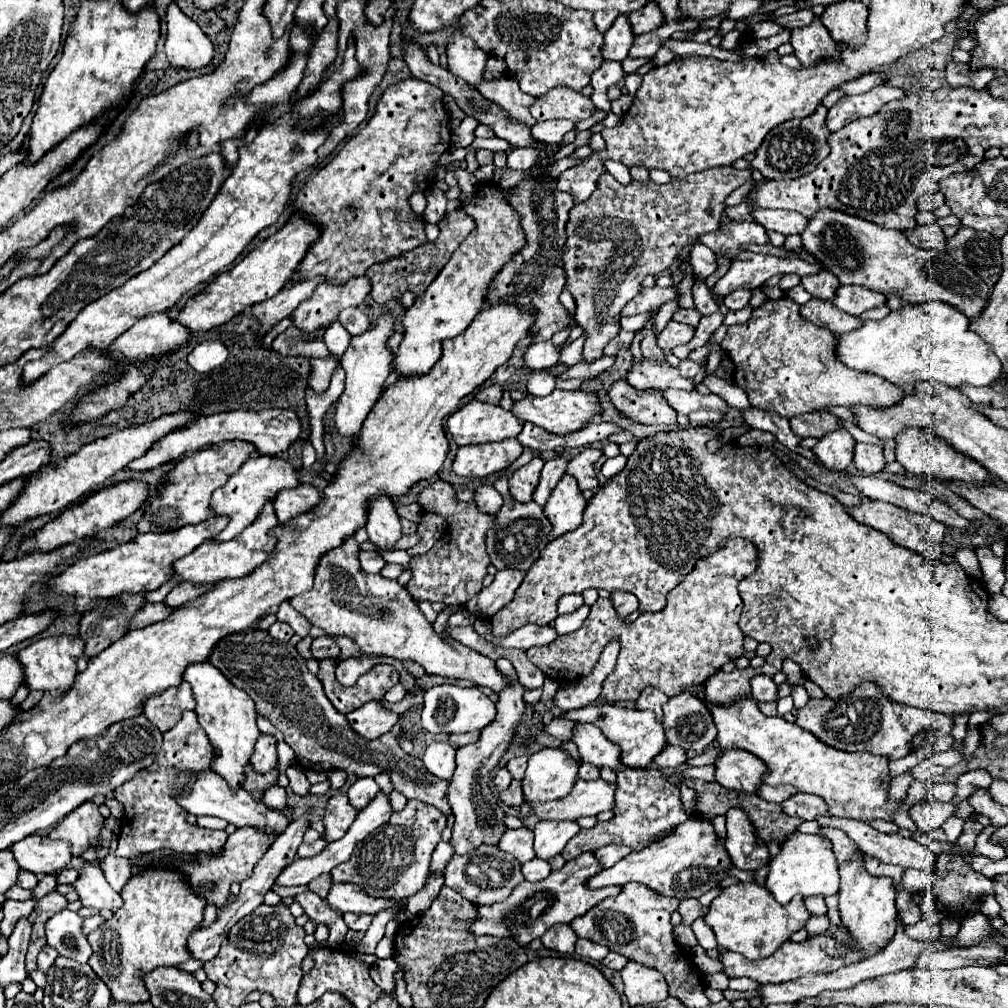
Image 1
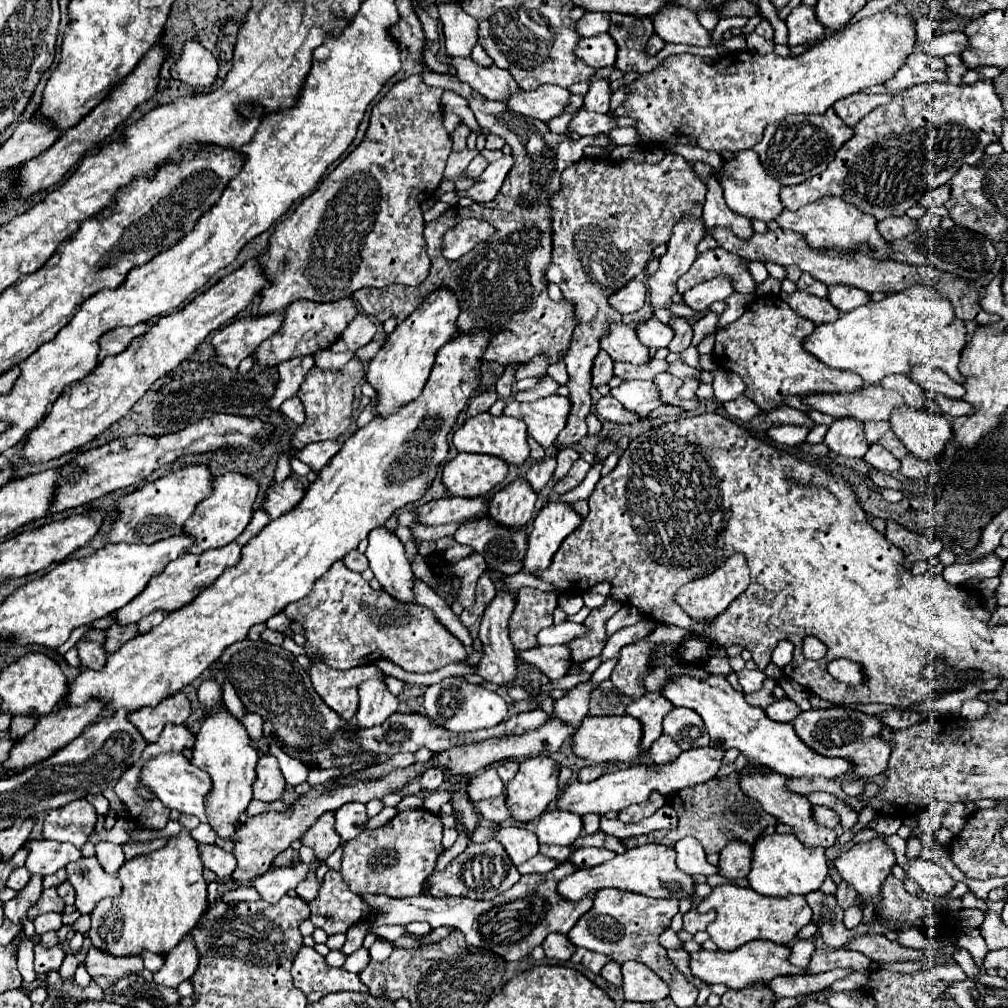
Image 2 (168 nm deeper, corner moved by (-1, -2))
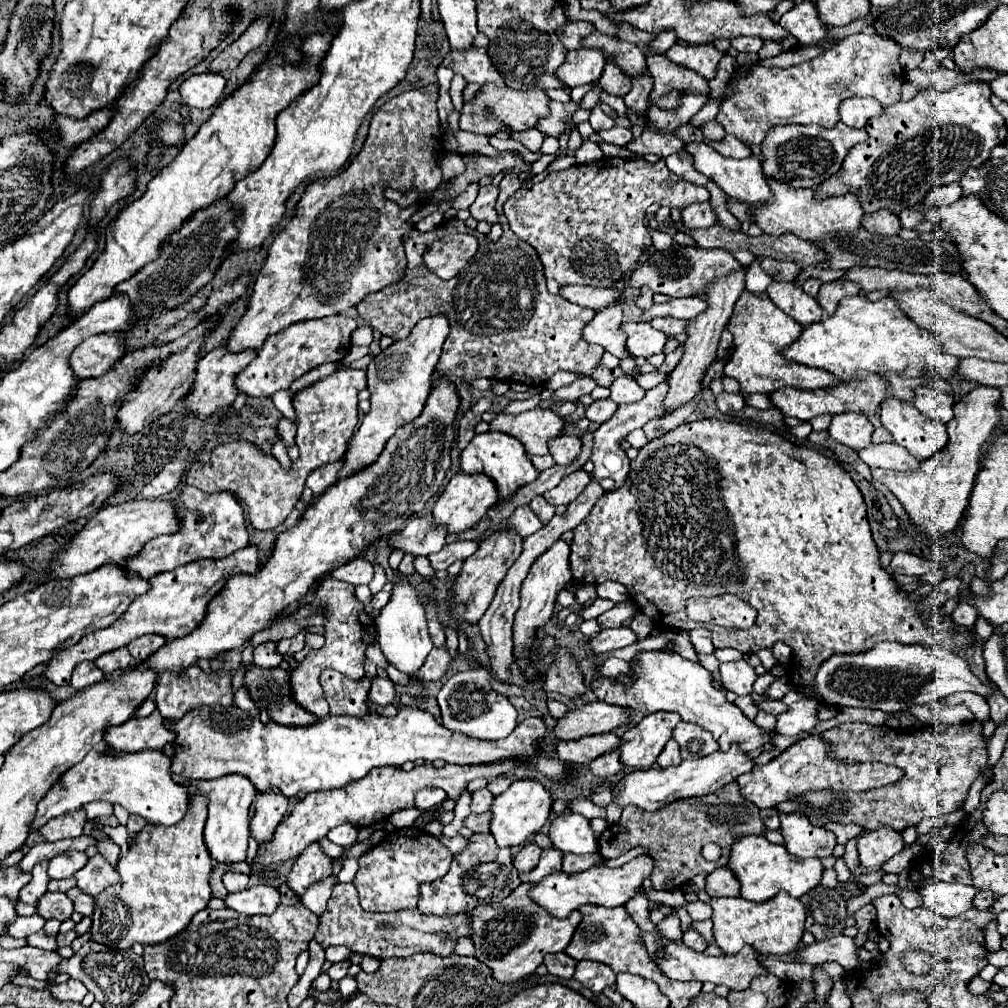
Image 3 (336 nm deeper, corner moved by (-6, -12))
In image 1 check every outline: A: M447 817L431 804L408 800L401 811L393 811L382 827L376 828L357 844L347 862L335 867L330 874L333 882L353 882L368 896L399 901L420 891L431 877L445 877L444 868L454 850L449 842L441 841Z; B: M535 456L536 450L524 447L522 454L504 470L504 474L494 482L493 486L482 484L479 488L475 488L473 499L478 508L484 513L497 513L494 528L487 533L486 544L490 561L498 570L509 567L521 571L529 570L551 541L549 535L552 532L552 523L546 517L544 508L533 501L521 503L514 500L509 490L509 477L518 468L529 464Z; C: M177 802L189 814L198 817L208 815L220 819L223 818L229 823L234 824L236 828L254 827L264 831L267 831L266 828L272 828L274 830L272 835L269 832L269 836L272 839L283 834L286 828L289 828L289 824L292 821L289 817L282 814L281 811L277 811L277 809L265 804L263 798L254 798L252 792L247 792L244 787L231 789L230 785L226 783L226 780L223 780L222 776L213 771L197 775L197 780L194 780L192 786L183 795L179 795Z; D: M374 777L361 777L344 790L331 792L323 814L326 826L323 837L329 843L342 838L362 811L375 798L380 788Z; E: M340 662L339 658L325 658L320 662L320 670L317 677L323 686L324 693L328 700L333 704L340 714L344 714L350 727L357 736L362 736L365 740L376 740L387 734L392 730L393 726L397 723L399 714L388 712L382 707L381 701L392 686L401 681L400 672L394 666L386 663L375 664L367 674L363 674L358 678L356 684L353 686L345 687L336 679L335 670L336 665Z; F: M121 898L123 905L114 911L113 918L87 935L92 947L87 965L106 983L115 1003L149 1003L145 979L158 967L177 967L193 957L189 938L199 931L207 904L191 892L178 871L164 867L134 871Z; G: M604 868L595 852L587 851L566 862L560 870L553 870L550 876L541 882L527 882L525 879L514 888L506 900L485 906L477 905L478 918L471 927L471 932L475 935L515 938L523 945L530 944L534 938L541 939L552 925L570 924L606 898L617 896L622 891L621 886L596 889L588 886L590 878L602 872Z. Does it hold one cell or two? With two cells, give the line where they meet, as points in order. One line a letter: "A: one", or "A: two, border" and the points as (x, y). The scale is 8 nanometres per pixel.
A: two, border (441, 841), (431, 854), (428, 867), (428, 875), (430, 877)
B: two, border (493, 485), (502, 499), (497, 513)
C: one
D: two, border (345, 789), (347, 798), (359, 810)
E: two, border (380, 701), (375, 699), (366, 701), (356, 709), (344, 714)
F: one
G: one

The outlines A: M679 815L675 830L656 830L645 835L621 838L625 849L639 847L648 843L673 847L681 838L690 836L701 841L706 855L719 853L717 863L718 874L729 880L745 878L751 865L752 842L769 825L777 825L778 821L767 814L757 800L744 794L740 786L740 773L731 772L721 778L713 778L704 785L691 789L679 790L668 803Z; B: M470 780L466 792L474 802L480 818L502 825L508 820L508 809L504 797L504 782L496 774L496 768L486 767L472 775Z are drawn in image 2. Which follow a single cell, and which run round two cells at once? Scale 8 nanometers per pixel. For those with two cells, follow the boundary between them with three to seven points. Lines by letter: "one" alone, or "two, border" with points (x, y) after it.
A: two, border (751, 844), (747, 841), (732, 840), (720, 853)
B: two, border (503, 794), (500, 793), (497, 796), (486, 797), (474, 802)

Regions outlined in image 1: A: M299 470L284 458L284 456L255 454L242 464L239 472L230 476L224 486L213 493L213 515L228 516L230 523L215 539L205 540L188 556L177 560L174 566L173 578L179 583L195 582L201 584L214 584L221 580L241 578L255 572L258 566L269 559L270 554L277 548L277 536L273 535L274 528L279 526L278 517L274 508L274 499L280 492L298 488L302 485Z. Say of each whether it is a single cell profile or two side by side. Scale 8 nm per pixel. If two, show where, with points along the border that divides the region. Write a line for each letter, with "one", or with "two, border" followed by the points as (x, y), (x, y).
A: two, border (272, 503), (267, 503), (250, 525), (231, 539), (225, 541), (215, 539)

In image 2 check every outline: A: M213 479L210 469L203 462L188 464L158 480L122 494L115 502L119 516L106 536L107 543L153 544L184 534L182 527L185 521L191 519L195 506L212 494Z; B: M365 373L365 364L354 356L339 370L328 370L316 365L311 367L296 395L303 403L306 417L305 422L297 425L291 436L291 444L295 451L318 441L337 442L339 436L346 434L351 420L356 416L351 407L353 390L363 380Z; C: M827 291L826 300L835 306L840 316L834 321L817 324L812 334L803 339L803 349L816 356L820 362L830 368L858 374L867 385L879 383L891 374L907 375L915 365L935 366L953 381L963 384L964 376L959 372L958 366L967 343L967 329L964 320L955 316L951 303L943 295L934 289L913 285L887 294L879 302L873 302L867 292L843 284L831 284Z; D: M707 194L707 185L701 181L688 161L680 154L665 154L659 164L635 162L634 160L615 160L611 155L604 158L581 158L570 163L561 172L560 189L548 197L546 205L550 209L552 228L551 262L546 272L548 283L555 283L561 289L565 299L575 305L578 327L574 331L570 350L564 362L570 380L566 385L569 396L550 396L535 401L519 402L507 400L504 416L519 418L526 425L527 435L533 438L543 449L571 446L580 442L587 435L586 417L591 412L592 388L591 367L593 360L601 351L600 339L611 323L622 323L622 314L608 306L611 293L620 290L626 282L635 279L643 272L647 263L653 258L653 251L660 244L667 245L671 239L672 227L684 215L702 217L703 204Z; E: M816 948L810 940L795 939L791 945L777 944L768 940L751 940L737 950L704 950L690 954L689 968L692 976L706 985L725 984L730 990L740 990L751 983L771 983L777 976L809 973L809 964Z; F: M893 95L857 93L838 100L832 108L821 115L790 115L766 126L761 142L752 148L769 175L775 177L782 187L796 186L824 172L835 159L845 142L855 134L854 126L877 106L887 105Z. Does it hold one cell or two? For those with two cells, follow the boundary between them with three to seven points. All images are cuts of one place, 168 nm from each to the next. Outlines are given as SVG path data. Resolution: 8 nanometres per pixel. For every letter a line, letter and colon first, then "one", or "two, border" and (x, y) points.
A: one
B: one
C: two, border (870, 301), (855, 307), (840, 313)
D: two, border (568, 396), (570, 408), (565, 425), (553, 442), (555, 447)
E: two, border (790, 945), (787, 959), (805, 972)
F: two, border (832, 108), (844, 123), (853, 127)

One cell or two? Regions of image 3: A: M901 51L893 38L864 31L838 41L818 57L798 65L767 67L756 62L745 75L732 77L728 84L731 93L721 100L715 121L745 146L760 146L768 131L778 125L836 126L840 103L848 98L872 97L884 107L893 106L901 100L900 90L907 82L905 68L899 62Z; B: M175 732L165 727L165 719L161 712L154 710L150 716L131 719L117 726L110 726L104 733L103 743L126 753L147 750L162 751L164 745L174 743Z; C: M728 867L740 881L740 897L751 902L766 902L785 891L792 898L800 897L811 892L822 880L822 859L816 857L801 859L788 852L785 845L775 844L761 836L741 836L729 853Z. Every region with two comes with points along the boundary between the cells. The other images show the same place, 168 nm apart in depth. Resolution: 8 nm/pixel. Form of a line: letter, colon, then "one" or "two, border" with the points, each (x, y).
A: one
B: one
C: one

